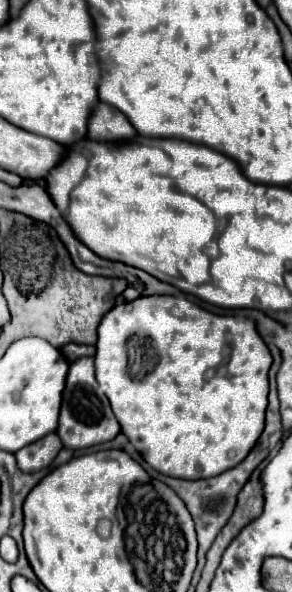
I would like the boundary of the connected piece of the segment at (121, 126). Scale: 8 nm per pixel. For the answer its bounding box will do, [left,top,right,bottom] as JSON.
[88,102,136,140]

